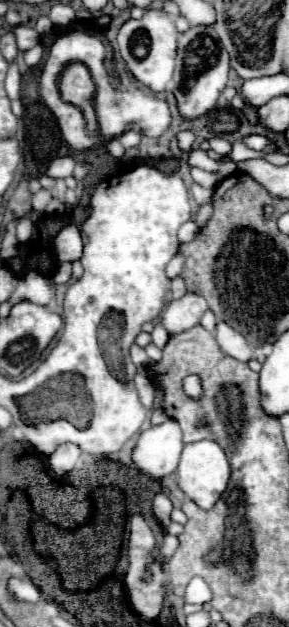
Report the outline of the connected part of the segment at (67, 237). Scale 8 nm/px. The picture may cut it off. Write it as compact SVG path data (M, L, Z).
M75 225L63 227L55 237L55 253L59 261L77 261L83 255L83 241L81 233Z

